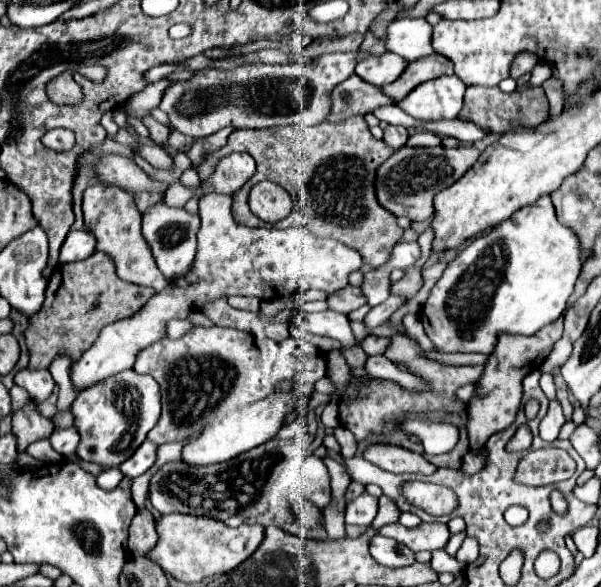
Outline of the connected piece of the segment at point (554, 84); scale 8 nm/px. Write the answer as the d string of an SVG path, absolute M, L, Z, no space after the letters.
M554 78L544 80L542 87L549 101L549 114L558 115L564 108L563 87L562 83Z

